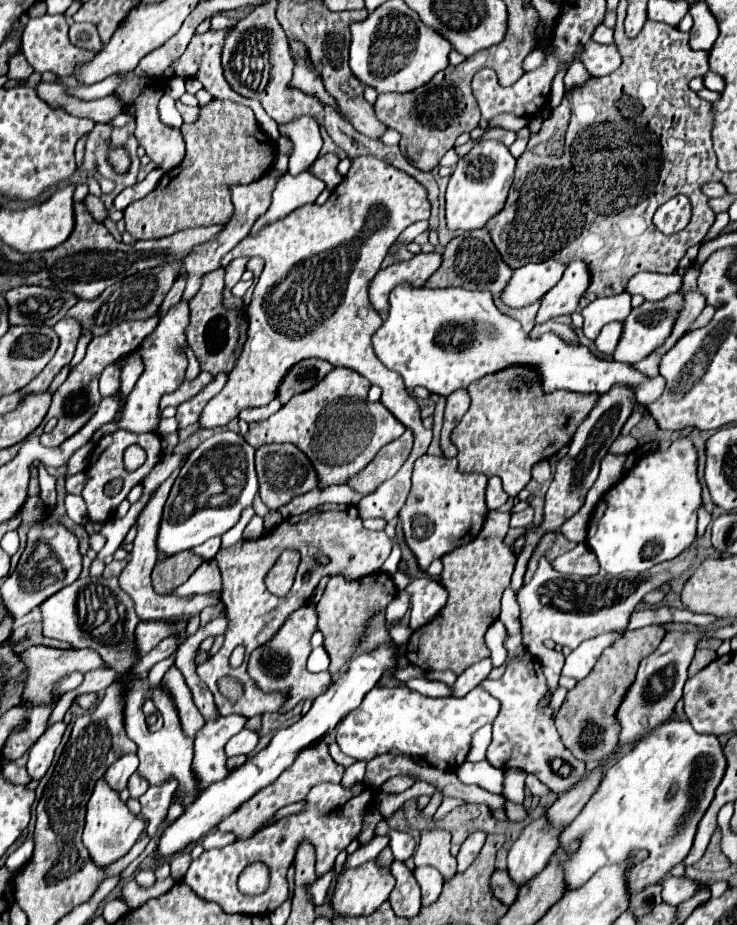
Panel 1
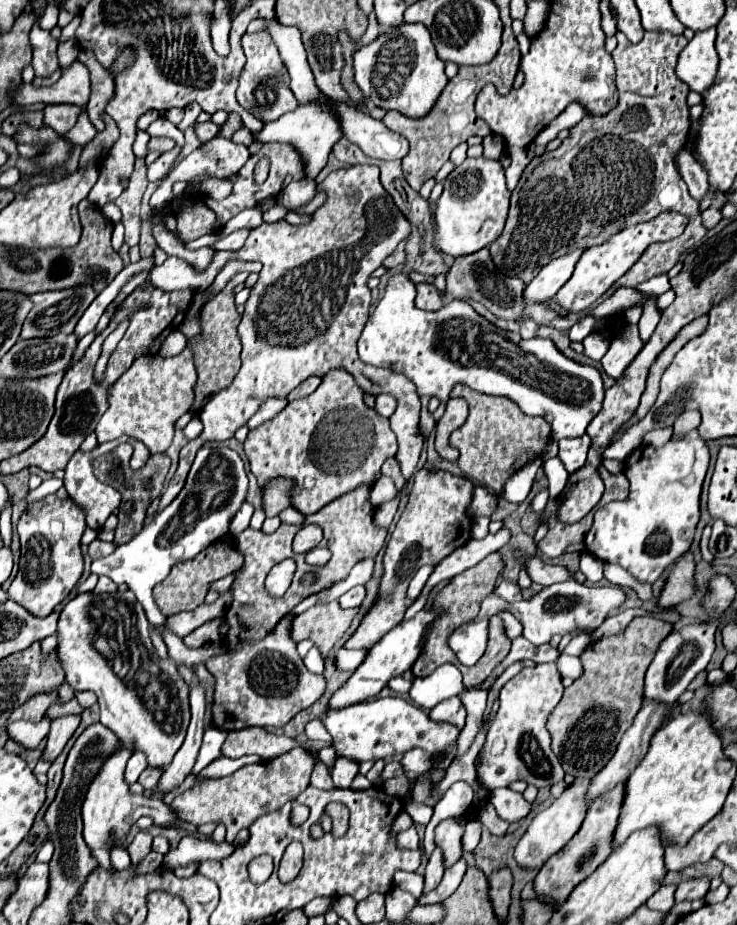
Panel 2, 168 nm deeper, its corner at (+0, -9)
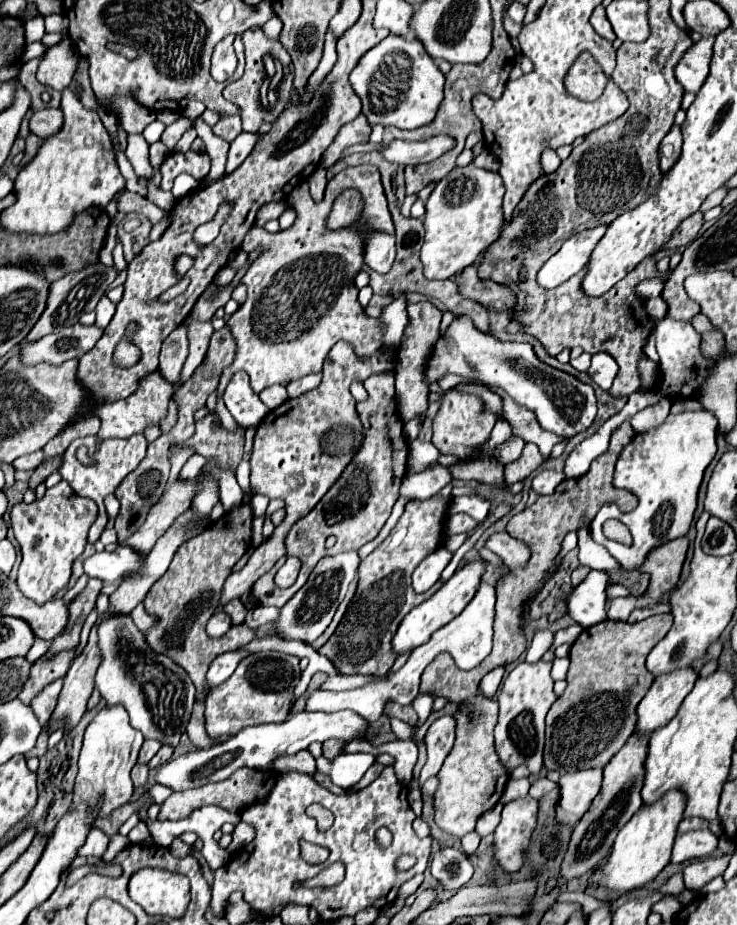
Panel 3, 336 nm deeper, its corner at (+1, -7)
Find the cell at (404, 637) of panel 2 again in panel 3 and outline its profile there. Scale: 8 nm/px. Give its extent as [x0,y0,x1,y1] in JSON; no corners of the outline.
[392,559,486,655]

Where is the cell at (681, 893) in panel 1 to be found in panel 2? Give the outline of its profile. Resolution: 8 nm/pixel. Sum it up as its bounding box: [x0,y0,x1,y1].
[675,877,709,903]

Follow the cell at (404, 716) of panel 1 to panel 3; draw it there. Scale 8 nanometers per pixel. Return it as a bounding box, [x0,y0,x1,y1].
[156,711,368,793]

